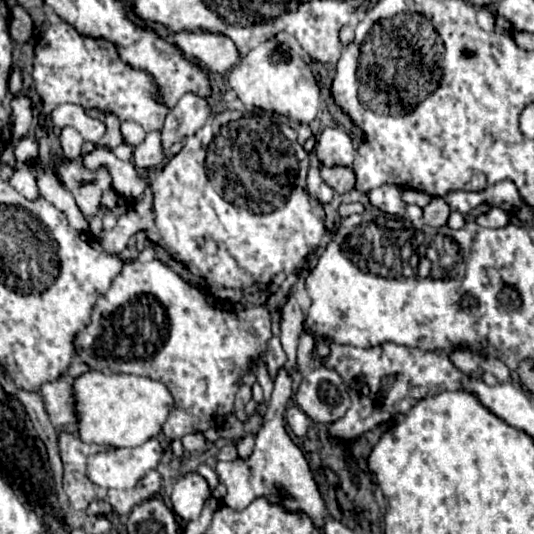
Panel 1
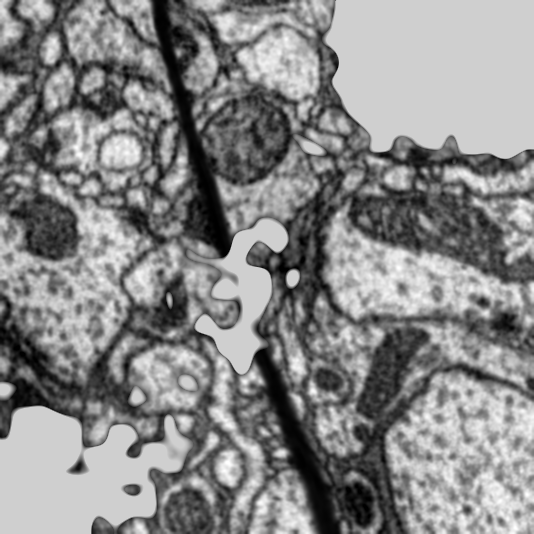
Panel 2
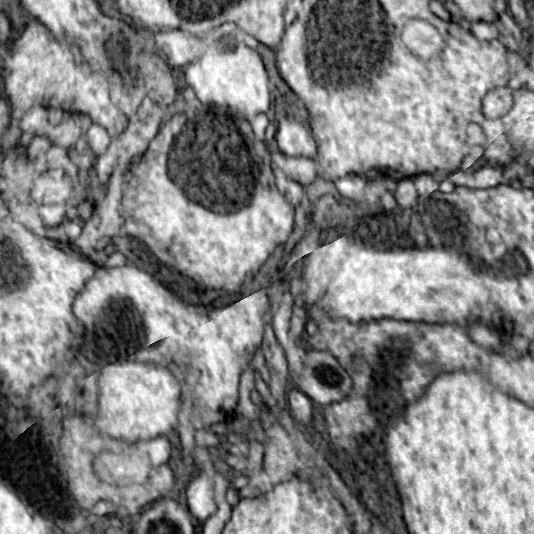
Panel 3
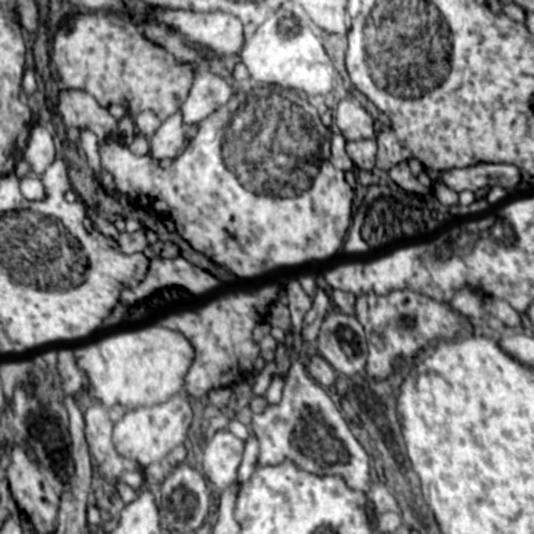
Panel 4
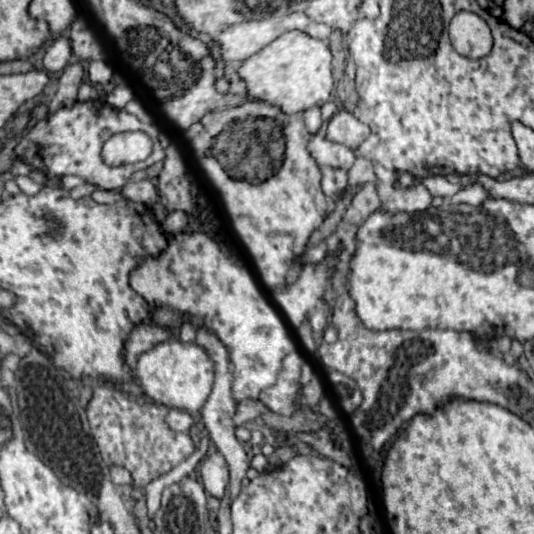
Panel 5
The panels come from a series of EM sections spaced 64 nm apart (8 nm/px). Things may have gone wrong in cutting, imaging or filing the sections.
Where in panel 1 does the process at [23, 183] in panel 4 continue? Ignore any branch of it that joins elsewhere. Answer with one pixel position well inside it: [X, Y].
[23, 181]

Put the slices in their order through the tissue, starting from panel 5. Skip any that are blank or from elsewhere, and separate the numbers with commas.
5, 2, 3, 1, 4

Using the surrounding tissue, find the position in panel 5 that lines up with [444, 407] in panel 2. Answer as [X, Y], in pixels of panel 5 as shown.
[442, 426]

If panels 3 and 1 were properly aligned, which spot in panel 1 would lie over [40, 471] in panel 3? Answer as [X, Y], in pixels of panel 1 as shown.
[37, 471]

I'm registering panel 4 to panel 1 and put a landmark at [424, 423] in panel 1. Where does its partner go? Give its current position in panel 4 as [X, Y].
[444, 376]

